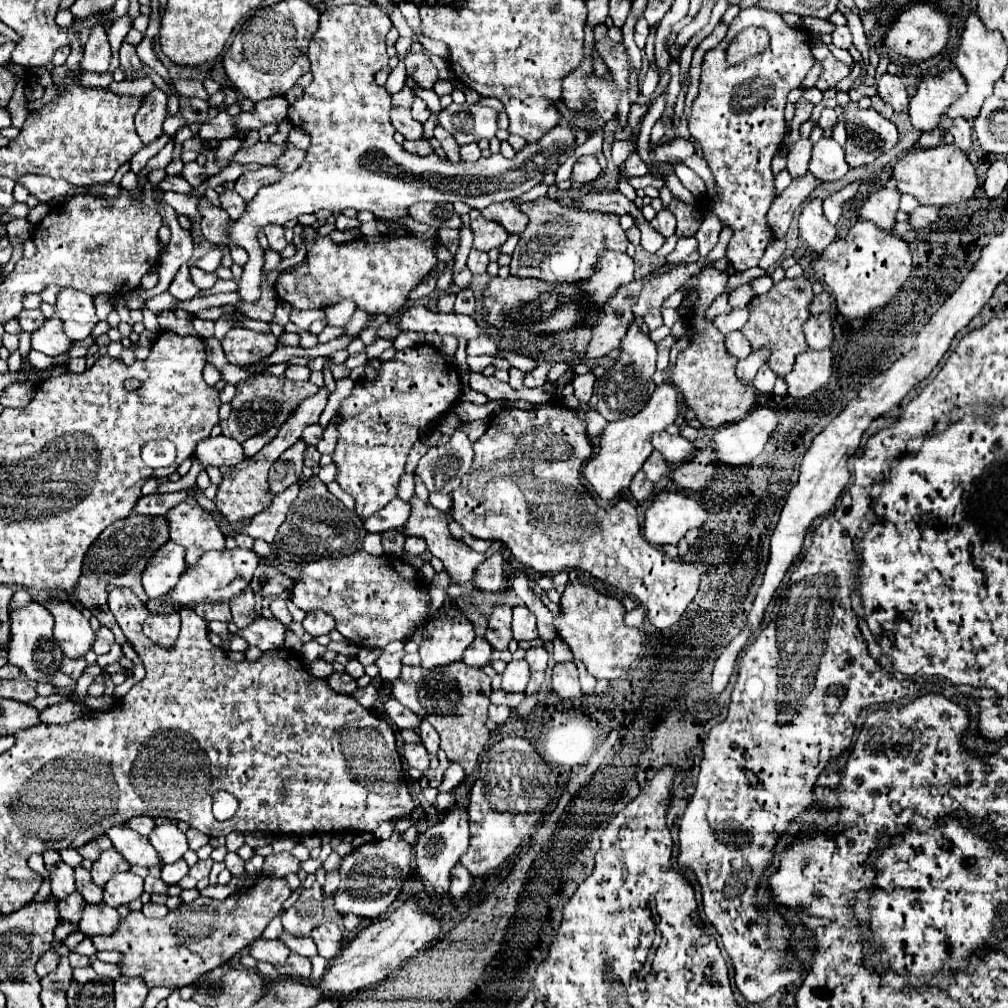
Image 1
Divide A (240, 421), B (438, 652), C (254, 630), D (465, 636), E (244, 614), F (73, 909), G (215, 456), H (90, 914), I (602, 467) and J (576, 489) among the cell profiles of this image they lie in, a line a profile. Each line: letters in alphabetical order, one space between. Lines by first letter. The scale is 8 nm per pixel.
A
B D
C
E
F
G
H
I
J

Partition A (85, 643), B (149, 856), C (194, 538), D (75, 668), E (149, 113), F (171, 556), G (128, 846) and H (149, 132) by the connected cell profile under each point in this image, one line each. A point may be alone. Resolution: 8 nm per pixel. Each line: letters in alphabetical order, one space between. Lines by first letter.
A
B G
C
D
E H
F

